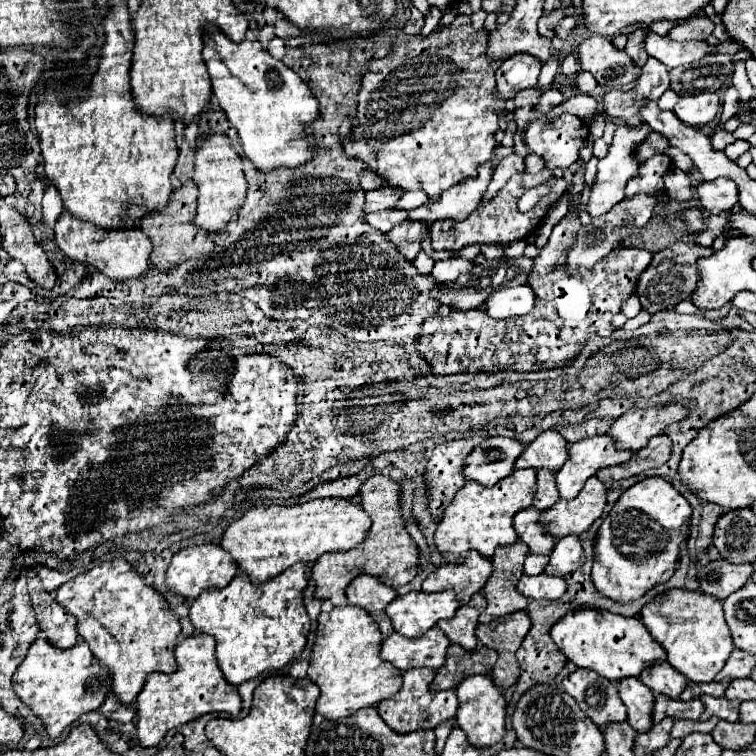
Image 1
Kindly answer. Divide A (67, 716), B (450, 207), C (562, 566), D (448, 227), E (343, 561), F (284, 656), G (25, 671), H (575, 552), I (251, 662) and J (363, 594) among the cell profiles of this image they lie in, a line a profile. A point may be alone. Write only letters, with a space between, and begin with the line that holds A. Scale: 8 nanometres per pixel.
A G
B
C H
D
E
F I
J

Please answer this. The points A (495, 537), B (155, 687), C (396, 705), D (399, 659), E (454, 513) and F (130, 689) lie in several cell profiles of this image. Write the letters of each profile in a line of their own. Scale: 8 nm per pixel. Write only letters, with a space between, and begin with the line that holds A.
A E
B
C
D
F

